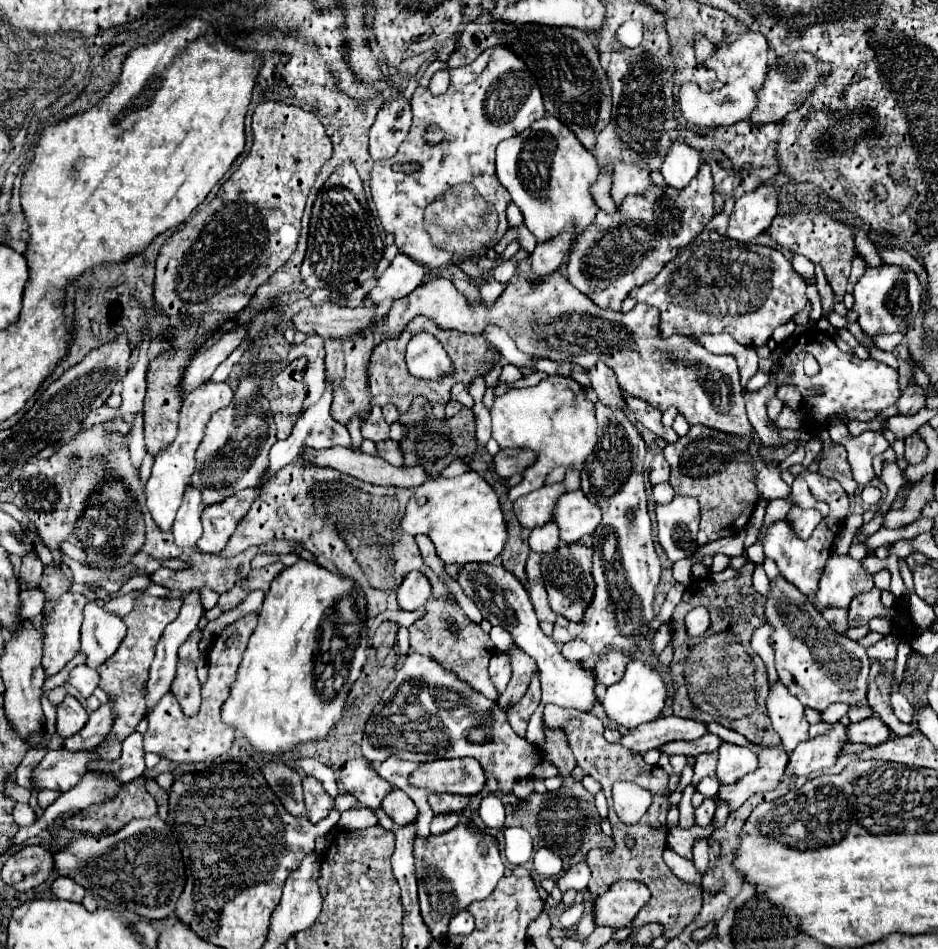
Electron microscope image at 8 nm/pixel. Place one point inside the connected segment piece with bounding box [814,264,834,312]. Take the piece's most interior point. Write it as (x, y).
(824, 290)

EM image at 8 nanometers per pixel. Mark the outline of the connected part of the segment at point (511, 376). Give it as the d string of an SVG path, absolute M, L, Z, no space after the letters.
M507 363L503 366L499 380L505 384L512 384L522 377L519 368L513 364Z

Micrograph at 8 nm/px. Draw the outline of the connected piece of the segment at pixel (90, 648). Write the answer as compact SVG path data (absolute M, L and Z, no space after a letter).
M94 600L84 606L82 622L82 652L86 654L86 666L100 668L108 654L114 654L124 640L126 626L120 616L104 612Z

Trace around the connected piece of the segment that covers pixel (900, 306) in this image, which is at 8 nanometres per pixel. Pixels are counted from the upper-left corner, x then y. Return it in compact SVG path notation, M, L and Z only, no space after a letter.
M882 264L878 268L868 266L864 276L854 286L854 312L858 314L860 328L870 334L892 334L902 330L902 324L912 324L918 310L920 310L920 296L922 296L922 284L916 272L904 270L900 266Z

